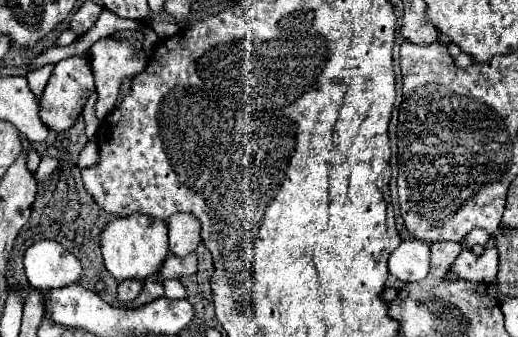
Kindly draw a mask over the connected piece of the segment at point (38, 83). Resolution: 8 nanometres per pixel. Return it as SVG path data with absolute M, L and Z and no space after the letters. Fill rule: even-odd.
M43 65L41 69L37 69L37 71L31 71L31 73L27 75L29 89L31 89L33 93L37 93L37 97L41 97L43 89L45 89L45 85L47 85L47 81L49 81L49 75L51 75L51 71L53 71L53 65Z

